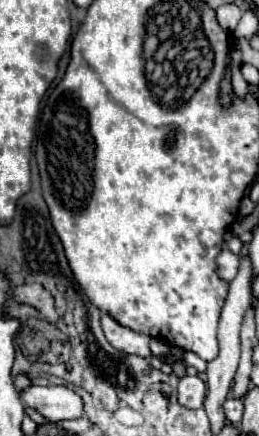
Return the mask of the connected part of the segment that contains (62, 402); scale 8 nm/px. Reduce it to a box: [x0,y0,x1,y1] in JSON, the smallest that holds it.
[20,386,84,420]

